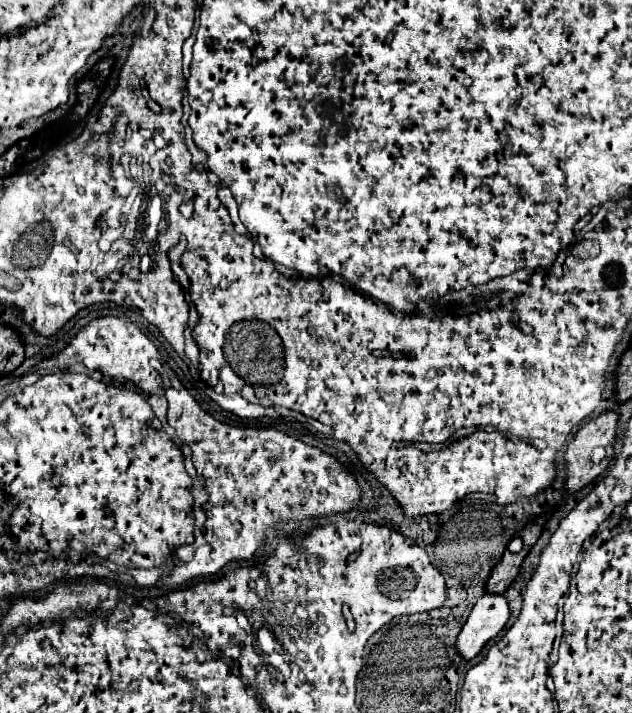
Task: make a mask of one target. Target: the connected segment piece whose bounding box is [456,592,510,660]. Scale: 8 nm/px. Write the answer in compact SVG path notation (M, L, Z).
M486 592L476 606L472 608L460 636L456 648L462 658L474 658L488 640L496 638L510 620L510 606L504 594Z

